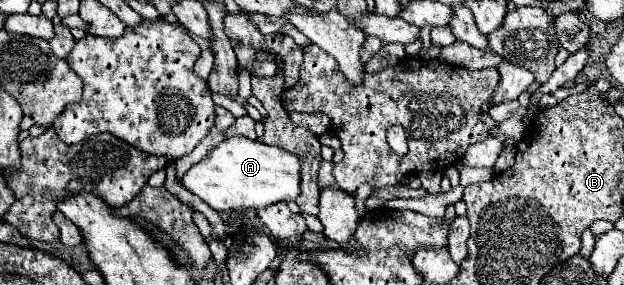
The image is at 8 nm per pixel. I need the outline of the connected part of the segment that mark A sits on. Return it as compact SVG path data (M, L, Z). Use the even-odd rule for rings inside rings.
M234 135L224 139L216 149L212 149L210 155L190 167L182 179L182 185L216 211L264 209L280 201L298 199L300 169L302 161L296 153Z

